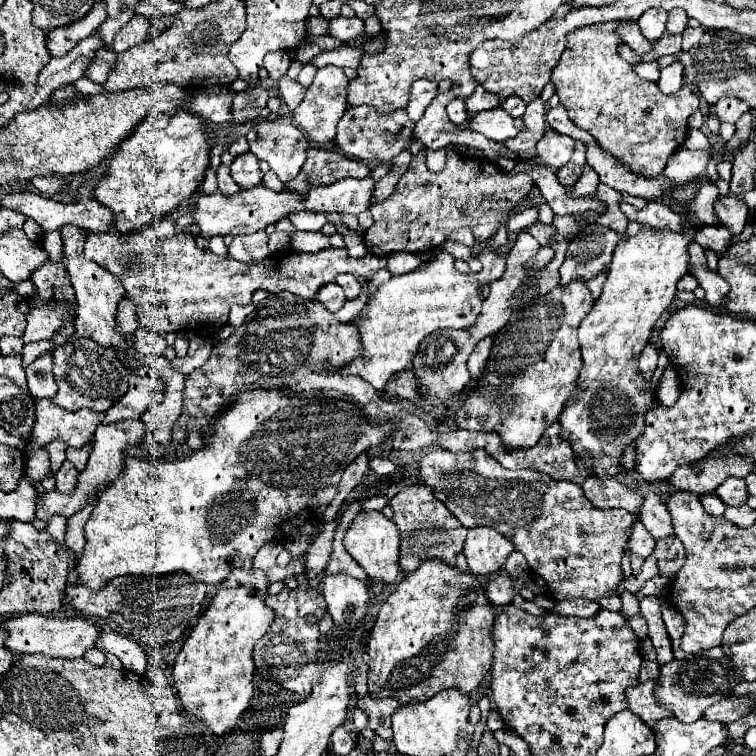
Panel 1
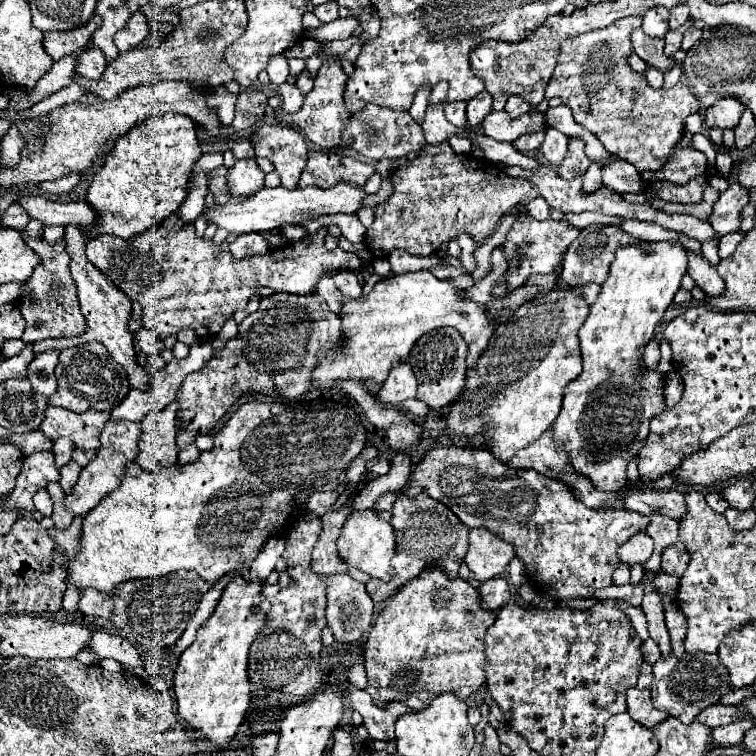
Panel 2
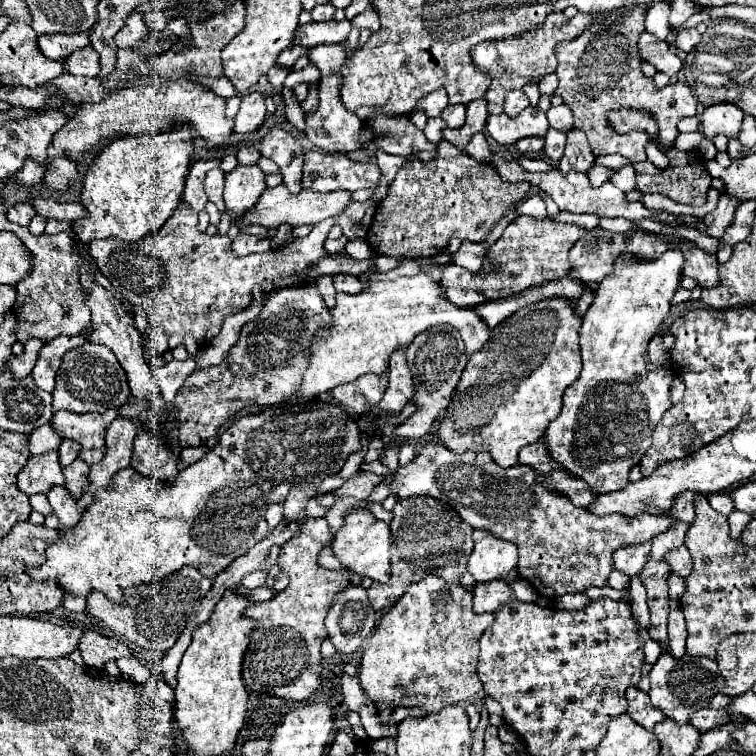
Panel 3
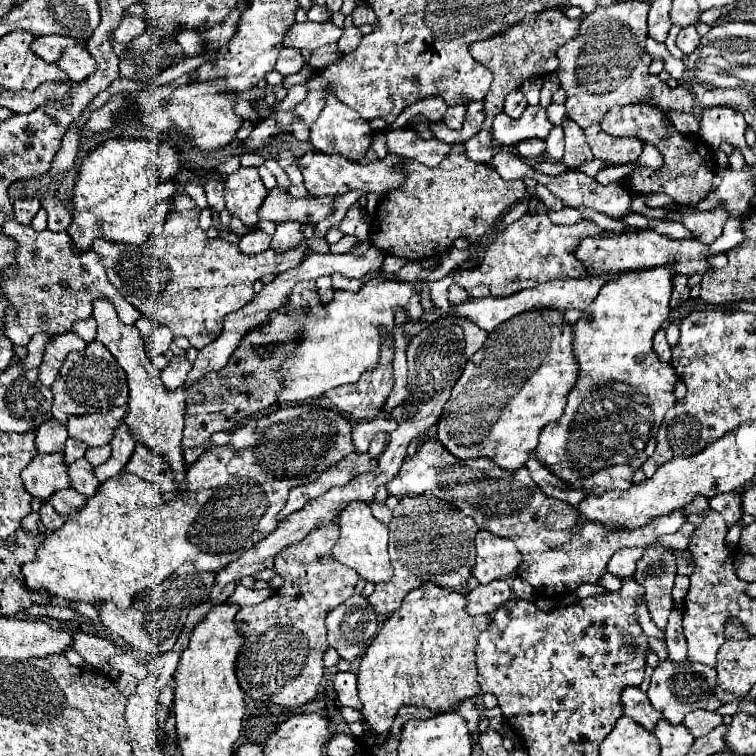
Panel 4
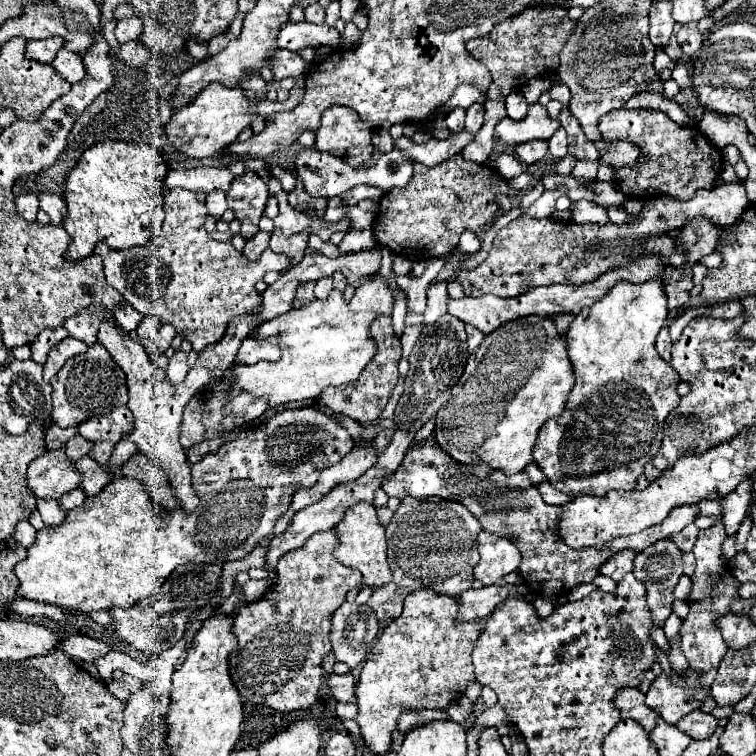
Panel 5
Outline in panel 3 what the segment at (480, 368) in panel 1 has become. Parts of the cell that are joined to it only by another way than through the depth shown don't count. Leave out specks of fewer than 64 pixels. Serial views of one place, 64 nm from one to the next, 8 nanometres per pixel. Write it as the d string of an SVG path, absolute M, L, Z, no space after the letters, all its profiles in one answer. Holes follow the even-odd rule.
M420 272L390 282L374 282L354 296L336 294L336 308L330 310L332 326L322 330L318 340L312 342L310 366L302 376L298 396L310 398L328 392L340 384L354 382L362 374L386 374L390 356L400 348L406 350L420 332L436 324L452 324L460 332L465 354L470 358L484 342L488 342L490 328L472 306L456 306L440 290L440 284L436 284L426 272Z

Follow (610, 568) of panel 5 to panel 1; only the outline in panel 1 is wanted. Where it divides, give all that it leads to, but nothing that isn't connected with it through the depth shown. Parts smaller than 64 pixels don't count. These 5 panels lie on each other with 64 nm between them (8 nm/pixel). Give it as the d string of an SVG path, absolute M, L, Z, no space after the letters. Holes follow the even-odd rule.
M636 522L634 530L632 530L632 536L630 536L630 544L628 544L630 552L638 554L642 558L648 558L654 550L654 544L656 544L654 536L644 528L642 522Z

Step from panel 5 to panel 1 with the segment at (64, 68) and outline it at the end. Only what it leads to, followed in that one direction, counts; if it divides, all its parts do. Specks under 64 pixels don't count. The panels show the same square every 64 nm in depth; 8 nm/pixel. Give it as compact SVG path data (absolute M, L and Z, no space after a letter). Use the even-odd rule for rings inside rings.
M100 48L100 50L96 52L96 58L92 60L92 64L90 64L88 70L86 70L86 78L104 84L104 82L108 80L110 70L112 70L114 64L116 64L116 60L118 60L118 54L116 54L112 48Z

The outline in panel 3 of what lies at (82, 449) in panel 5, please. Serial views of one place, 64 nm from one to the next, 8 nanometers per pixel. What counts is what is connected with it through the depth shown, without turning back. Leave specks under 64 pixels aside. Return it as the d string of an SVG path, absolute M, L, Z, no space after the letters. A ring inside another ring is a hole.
M62 440L60 448L58 448L58 456L60 456L60 466L68 466L72 464L76 458L78 458L78 452L80 452L80 446L74 442L74 440Z

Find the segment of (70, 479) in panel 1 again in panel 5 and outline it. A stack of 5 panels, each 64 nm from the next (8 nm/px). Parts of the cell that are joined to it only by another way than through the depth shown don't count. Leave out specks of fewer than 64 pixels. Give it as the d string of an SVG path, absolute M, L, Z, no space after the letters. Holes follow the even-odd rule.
M90 456L80 458L78 462L74 462L76 472L80 474L80 488L86 492L86 496L96 496L102 486L106 486L112 478L106 476L104 468L100 464L96 464Z

